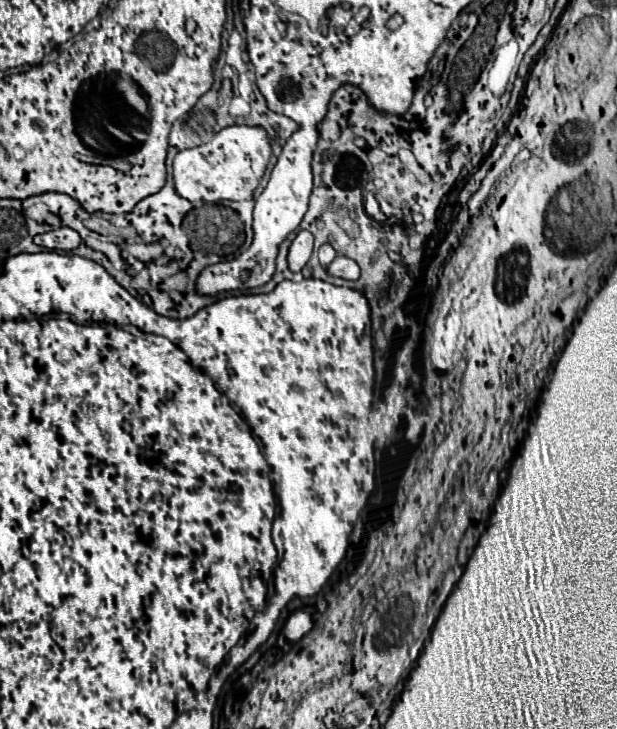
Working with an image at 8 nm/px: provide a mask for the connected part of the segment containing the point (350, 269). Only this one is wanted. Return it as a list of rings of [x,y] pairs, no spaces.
[[[336,256],[328,266],[326,266],[328,276],[338,276],[344,280],[358,280],[360,278],[360,268],[354,260],[346,256]]]

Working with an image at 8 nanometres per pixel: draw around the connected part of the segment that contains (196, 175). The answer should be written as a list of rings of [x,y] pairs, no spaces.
[[[226,126],[210,142],[188,148],[174,158],[174,188],[176,192],[190,200],[220,202],[220,200],[248,200],[252,198],[264,170],[270,162],[272,148],[270,136],[264,128],[250,126]]]

